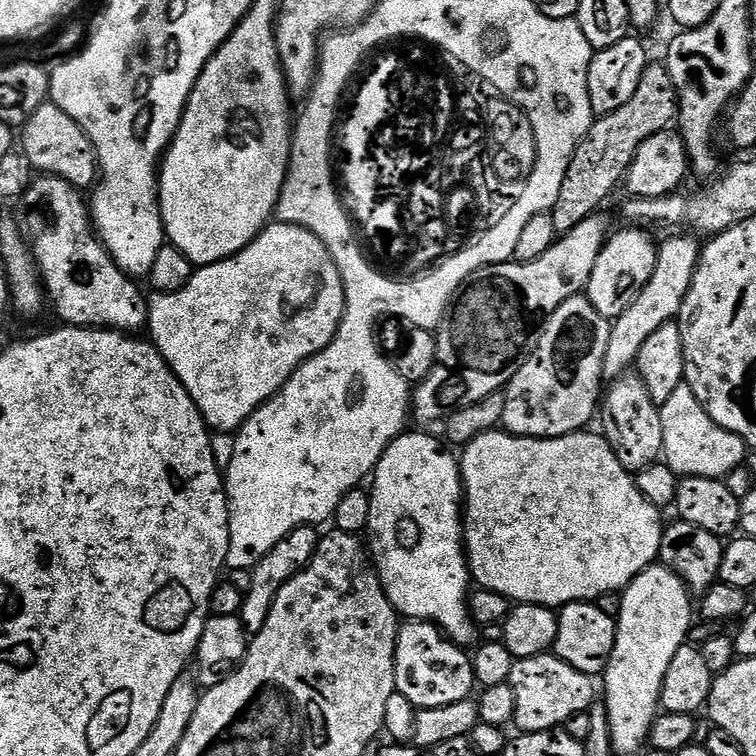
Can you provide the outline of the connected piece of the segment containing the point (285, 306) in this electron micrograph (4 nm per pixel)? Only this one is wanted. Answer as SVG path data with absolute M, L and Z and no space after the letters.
M272 222L256 235L254 242L250 242L250 246L246 246L238 254L213 264L197 267L193 271L190 282L186 282L186 286L182 286L182 290L155 293L148 300L146 332L149 332L147 335L150 337L151 343L155 344L156 349L162 354L162 358L170 366L172 373L180 379L182 386L198 406L198 410L204 416L204 423L208 425L209 429L216 431L217 428L220 432L232 434L248 421L250 414L254 414L254 410L261 408L296 373L302 362L306 362L312 356L317 356L326 346L330 346L344 317L345 302L346 294L342 286L340 271L324 243L302 226Z

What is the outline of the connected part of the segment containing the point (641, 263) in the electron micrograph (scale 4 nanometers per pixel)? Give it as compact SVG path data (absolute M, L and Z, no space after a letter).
M624 226L621 232L613 231L604 242L604 249L598 254L598 262L594 262L594 270L588 279L586 295L589 302L602 314L609 322L617 320L642 294L642 286L650 282L650 274L654 274L656 265L657 241L652 241L647 236L645 229L640 226Z

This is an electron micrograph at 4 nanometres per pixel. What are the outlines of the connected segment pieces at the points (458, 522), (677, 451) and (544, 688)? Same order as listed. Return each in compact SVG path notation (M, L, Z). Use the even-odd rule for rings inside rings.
M405 431L393 440L391 446L384 451L382 458L376 464L376 471L370 477L370 518L366 529L367 547L370 549L370 559L380 576L380 585L384 588L386 598L392 603L401 617L409 620L429 620L430 623L438 625L444 631L445 636L449 636L455 644L468 646L472 640L472 635L478 632L477 625L472 623L472 614L468 611L468 598L470 595L470 573L468 571L468 558L464 551L464 525L462 523L462 497L464 495L464 485L460 478L460 461L454 455L444 449L443 439L435 440L432 436L427 436L424 432Z
M682 383L669 401L659 405L663 430L663 459L677 477L714 477L724 479L730 470L741 467L748 456L748 447L740 435L718 426L694 398L688 384Z
M555 654L516 660L507 684L514 690L512 718L520 732L541 732L561 727L574 714L587 712L598 696L597 685L596 688L592 685L595 684L593 677L574 670L574 666Z

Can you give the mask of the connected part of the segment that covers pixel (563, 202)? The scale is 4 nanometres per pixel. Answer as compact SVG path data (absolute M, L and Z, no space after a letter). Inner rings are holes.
M649 63L630 102L614 110L614 114L593 119L590 130L574 150L566 178L562 182L562 190L550 213L554 218L556 233L574 230L578 222L586 222L586 218L597 215L603 209L600 207L607 202L608 195L619 184L621 187L627 177L630 162L634 162L634 154L638 154L638 146L642 146L642 142L654 134L669 131L677 116L676 91L667 67L663 63Z

